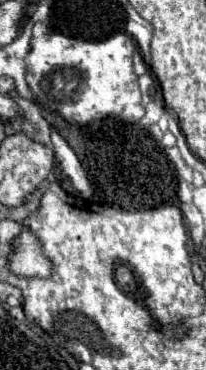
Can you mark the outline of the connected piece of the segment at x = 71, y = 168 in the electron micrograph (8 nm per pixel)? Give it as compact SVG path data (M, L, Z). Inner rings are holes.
M49 126L49 130L51 130L51 142L53 142L53 148L55 148L55 156L57 156L59 162L61 162L63 174L71 178L73 186L81 192L83 198L91 200L93 192L91 192L91 186L89 186L89 180L87 180L87 176L85 176L85 170L83 170L79 158L77 158L75 152L73 152L73 148L71 148L71 146L67 144L67 140L57 132L55 126Z

